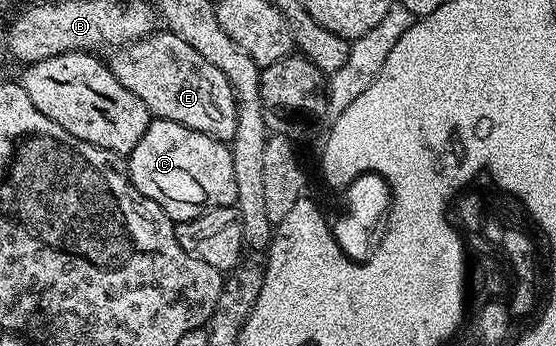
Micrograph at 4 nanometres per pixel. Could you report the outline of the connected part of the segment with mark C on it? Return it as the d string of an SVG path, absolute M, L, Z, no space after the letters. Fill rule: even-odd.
M151 118L144 137L130 150L128 170L136 189L156 201L175 221L194 219L213 207L233 207L238 201L236 169L232 169L229 146L176 121Z

